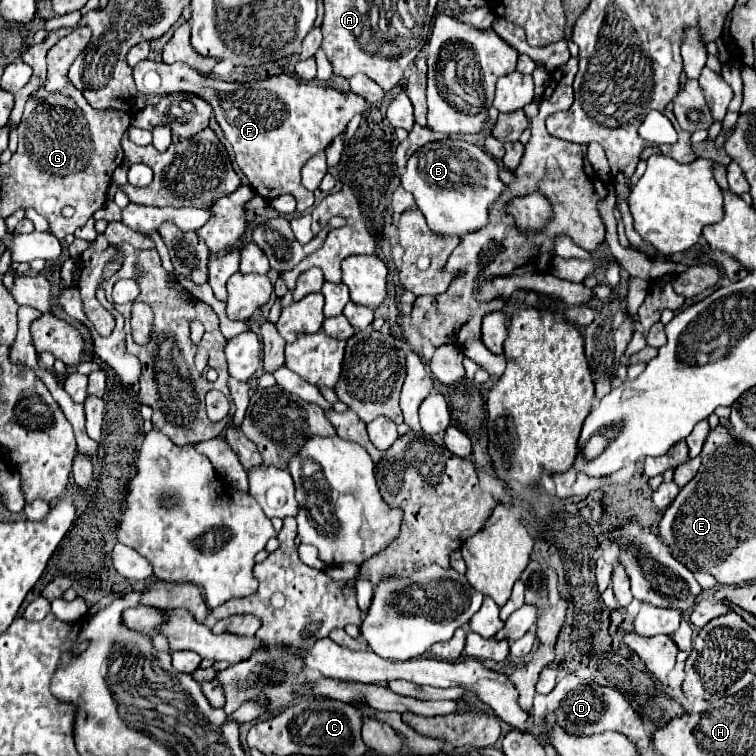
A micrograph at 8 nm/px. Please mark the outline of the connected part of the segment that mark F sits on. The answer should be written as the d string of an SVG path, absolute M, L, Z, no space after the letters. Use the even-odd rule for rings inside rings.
M146 58L134 68L134 80L138 92L148 96L168 96L174 92L202 96L202 100L212 106L216 122L232 144L236 162L248 176L254 192L266 200L292 194L298 202L298 212L306 212L314 206L314 194L300 184L302 166L318 152L324 152L346 124L366 110L362 96L342 94L330 86L296 80L286 74L238 84L210 78L182 62L166 64Z

